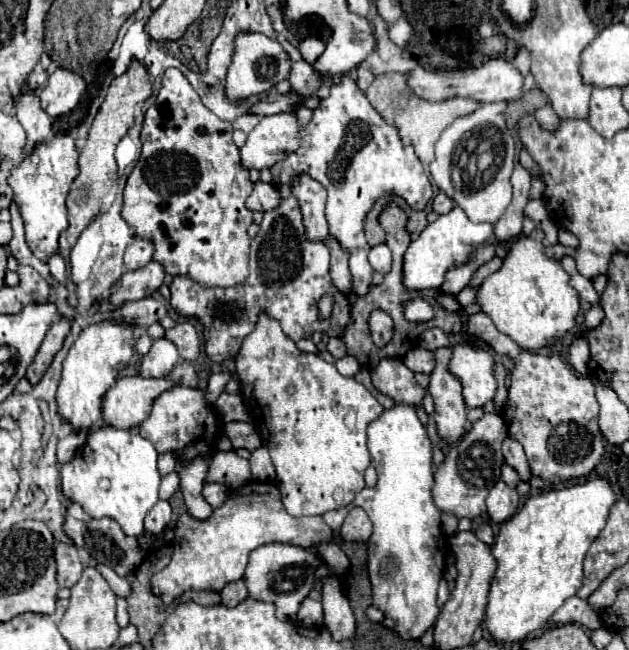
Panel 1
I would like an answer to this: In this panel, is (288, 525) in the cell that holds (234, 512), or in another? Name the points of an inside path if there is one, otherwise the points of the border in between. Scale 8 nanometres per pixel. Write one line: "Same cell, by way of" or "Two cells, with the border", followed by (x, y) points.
Same cell, by way of (261, 513)

